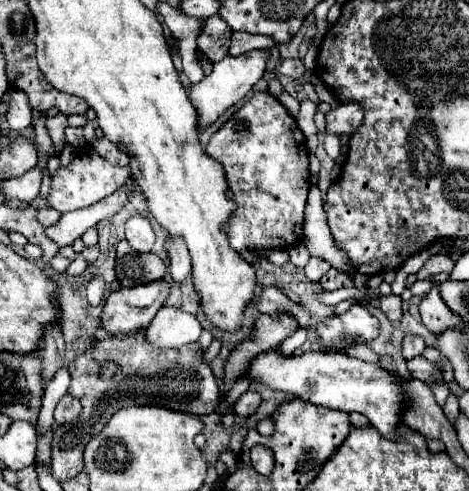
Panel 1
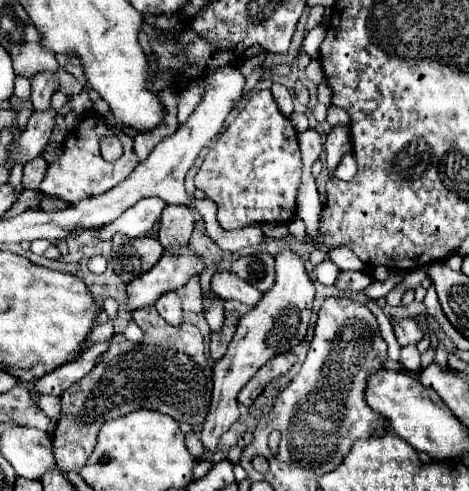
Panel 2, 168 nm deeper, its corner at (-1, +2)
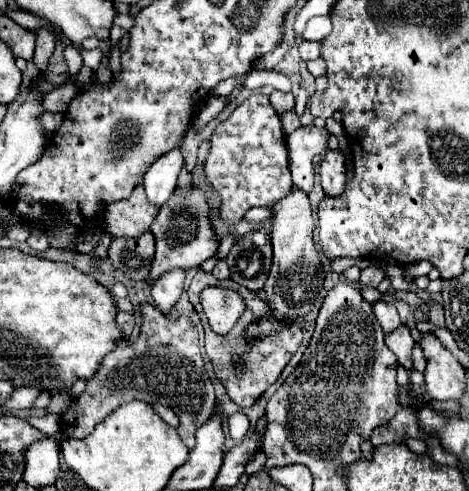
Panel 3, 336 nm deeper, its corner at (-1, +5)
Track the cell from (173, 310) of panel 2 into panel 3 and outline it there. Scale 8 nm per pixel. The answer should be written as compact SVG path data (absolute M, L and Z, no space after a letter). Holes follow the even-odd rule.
M170 270L152 284L152 296L160 312L168 314L174 308L180 294L184 292L184 280L186 280L186 270Z

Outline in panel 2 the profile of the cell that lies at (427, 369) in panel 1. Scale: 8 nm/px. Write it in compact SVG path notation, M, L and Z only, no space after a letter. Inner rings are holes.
M408 345L402 349L402 355L400 355L400 361L402 365L410 371L410 373L416 373L420 369L420 353L416 349L416 345Z

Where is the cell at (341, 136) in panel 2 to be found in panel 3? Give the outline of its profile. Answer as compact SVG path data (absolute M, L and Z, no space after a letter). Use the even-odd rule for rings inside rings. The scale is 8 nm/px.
M328 150L320 164L320 184L326 196L338 198L346 188L347 168L346 158L340 152Z

